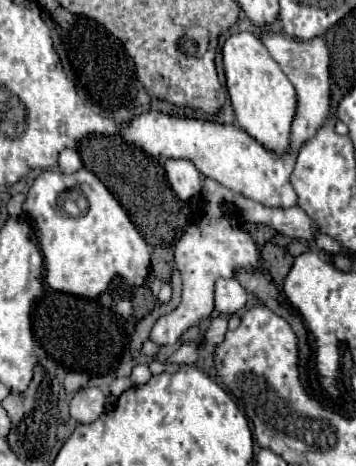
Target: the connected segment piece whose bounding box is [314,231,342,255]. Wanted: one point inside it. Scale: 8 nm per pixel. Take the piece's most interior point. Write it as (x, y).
(321, 241)

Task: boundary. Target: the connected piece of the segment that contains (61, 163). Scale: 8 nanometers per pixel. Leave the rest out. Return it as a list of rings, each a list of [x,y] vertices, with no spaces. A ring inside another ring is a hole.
[[[64,149],[58,155],[58,169],[62,173],[76,173],[82,167],[82,161],[74,149]]]

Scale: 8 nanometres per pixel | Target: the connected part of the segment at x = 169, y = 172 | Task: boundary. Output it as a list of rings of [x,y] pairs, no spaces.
[[[168,159],[164,163],[164,169],[166,169],[166,177],[168,177],[174,193],[182,201],[188,201],[190,197],[194,197],[194,195],[198,195],[202,191],[200,171],[194,167],[192,161]]]

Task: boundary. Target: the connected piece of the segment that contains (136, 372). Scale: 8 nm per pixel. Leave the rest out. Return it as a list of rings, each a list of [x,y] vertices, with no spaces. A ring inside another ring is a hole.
[[[136,365],[136,367],[132,369],[130,381],[132,381],[134,385],[144,385],[144,383],[146,383],[150,377],[152,377],[152,373],[150,373],[148,365]]]

